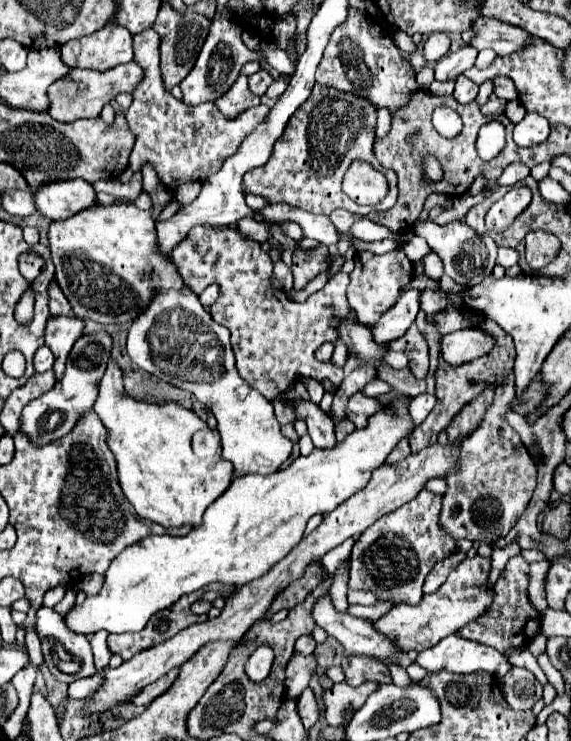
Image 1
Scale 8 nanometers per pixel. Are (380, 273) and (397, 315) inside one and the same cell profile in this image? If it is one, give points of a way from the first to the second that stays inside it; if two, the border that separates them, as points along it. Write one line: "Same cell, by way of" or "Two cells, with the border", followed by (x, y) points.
Two cells, with the border (368, 326), (374, 325), (374, 322), (377, 322), (383, 313), (391, 309), (402, 293)

